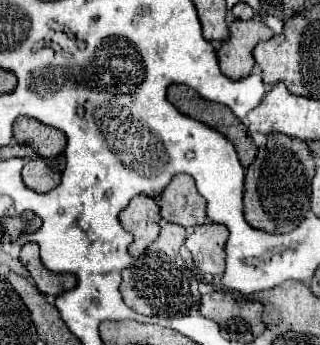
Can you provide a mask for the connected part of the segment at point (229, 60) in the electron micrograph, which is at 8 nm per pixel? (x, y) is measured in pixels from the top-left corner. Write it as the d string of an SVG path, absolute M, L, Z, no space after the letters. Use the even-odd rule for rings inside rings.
M257 17L249 21L235 19L229 25L229 39L221 43L217 51L221 73L229 79L241 79L251 73L255 59L251 55L253 47L259 43L259 39L271 39L273 31Z

